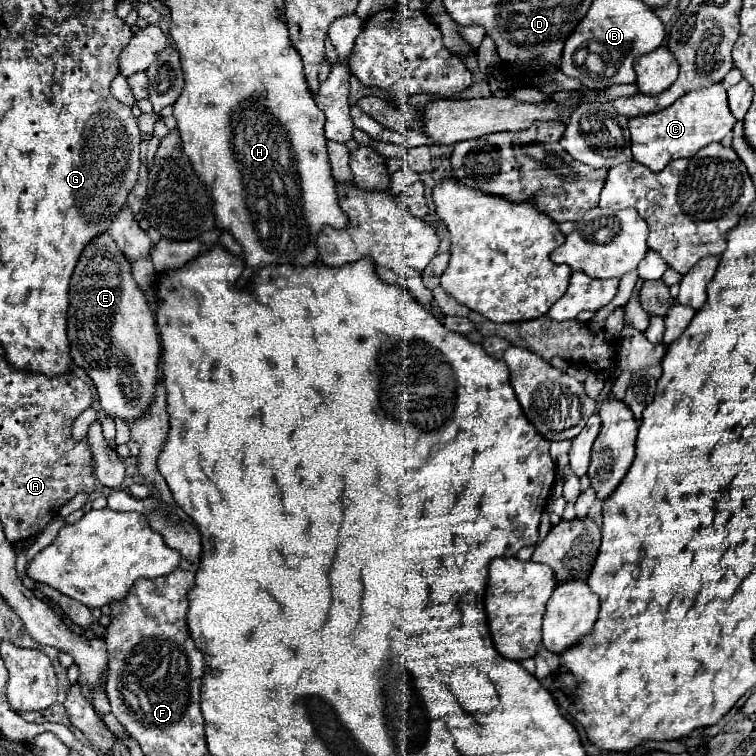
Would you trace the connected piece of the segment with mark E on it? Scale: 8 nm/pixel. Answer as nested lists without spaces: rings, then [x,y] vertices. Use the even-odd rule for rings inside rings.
[[[101,234],[85,246],[71,278],[69,298],[67,336],[73,362],[95,382],[99,404],[111,418],[137,422],[155,398],[161,342],[155,314],[131,276],[131,264],[109,234]]]

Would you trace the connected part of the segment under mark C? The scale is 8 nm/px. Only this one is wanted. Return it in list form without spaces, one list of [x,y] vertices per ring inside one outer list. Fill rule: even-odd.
[[[723,84],[687,92],[683,98],[675,100],[675,104],[671,104],[669,108],[665,108],[661,112],[639,116],[639,118],[629,118],[633,160],[643,166],[649,166],[649,170],[659,172],[671,160],[689,158],[697,150],[705,148],[707,144],[721,142],[731,132],[735,122],[737,120],[729,110]]]

